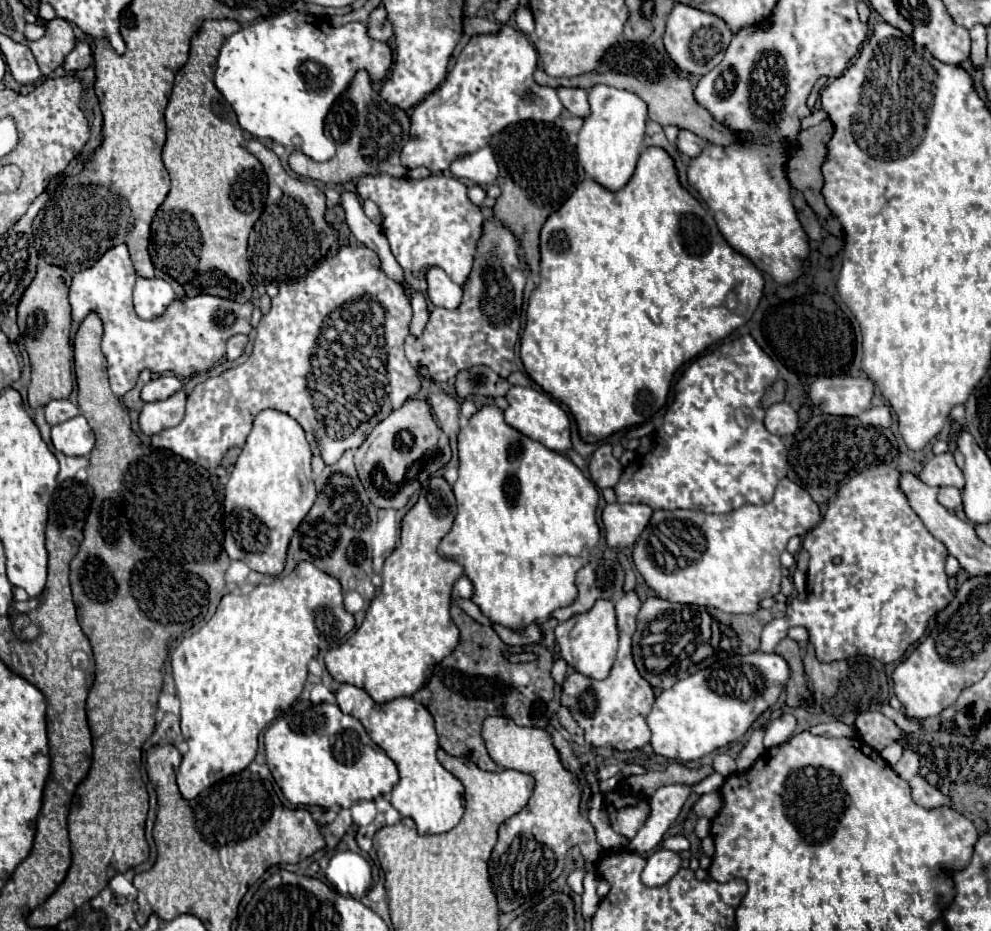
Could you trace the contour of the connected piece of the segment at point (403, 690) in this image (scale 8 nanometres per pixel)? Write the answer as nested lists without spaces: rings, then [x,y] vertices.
[[[431,477],[427,485],[421,489],[417,503],[407,511],[407,515],[401,521],[399,547],[385,559],[385,567],[381,573],[383,587],[379,597],[371,601],[363,625],[343,645],[331,649],[325,655],[325,665],[333,679],[337,679],[339,683],[351,683],[355,687],[365,689],[375,703],[387,703],[397,697],[411,697],[417,689],[425,685],[427,675],[435,667],[435,663],[447,657],[455,649],[455,643],[459,641],[459,629],[451,623],[449,607],[451,589],[455,581],[463,575],[463,567],[455,561],[443,559],[437,553],[439,541],[449,533],[453,525],[455,513],[457,505],[451,485],[443,477]]]

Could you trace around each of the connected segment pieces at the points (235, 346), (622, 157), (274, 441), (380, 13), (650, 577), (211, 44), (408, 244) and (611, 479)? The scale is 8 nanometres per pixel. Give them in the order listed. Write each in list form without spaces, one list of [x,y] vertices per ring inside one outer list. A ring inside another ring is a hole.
[[[235,335],[235,337],[231,337],[227,341],[227,359],[229,361],[237,359],[243,353],[245,345],[247,345],[247,335]]]
[[[601,83],[591,87],[587,95],[591,113],[585,117],[585,123],[579,131],[577,159],[591,179],[595,179],[597,183],[601,183],[611,191],[617,191],[631,179],[635,171],[645,135],[647,105],[631,91]]]
[[[265,409],[255,417],[253,429],[237,457],[225,485],[225,551],[231,561],[229,583],[245,583],[249,571],[281,575],[291,535],[305,519],[317,497],[311,475],[311,447],[303,427],[287,413]],[[245,563],[251,567],[247,567]]]
[[[377,7],[371,15],[369,15],[369,21],[367,21],[367,27],[369,27],[369,35],[371,37],[393,37],[393,31],[391,31],[391,21],[387,19],[387,11],[385,7]]]
[[[787,477],[779,481],[773,501],[765,505],[743,505],[737,511],[725,515],[709,515],[703,511],[653,511],[649,525],[639,535],[633,547],[633,563],[643,575],[645,583],[661,597],[673,603],[715,607],[725,613],[751,613],[759,609],[765,597],[775,597],[781,589],[781,563],[779,555],[785,551],[787,541],[793,535],[803,535],[813,529],[821,519],[821,511],[811,495],[789,481]]]
[[[209,19],[209,21],[205,21],[201,25],[199,33],[191,41],[191,57],[193,57],[193,61],[187,61],[185,67],[175,75],[175,87],[173,87],[173,93],[171,93],[165,109],[167,139],[165,147],[163,147],[163,163],[165,163],[165,168],[169,173],[169,177],[171,177],[171,191],[169,191],[167,199],[163,201],[163,205],[159,207],[159,211],[155,213],[155,219],[153,219],[153,225],[151,225],[151,249],[153,249],[151,253],[155,253],[155,255],[151,255],[151,261],[153,261],[153,265],[157,269],[161,269],[163,273],[171,275],[173,279],[177,279],[183,285],[183,289],[185,289],[185,293],[189,297],[199,295],[199,291],[211,291],[211,295],[217,295],[217,297],[223,297],[223,299],[231,299],[231,301],[237,301],[237,303],[247,303],[251,299],[251,293],[253,293],[253,287],[251,287],[251,269],[249,269],[249,259],[247,259],[247,237],[249,237],[255,221],[263,213],[263,205],[265,205],[265,199],[267,199],[267,175],[265,175],[261,163],[257,161],[257,157],[247,151],[245,137],[243,137],[243,129],[237,123],[235,111],[223,99],[223,95],[219,93],[219,89],[213,83],[213,75],[215,75],[219,51],[223,47],[225,39],[229,35],[233,35],[235,31],[239,31],[239,29],[241,29],[241,25],[237,21],[231,21],[231,19],[221,19],[221,21],[219,19]]]
[[[379,173],[379,175],[363,175],[357,181],[357,193],[363,199],[371,199],[377,203],[381,215],[383,215],[383,233],[389,239],[391,251],[395,255],[395,259],[399,261],[399,265],[405,271],[421,271],[427,267],[441,267],[457,285],[465,285],[469,275],[471,275],[471,267],[475,261],[475,247],[479,243],[479,239],[483,237],[483,223],[485,223],[485,215],[481,211],[479,205],[471,203],[467,197],[467,187],[453,179],[453,177],[445,177],[445,175],[429,175],[425,179],[413,181],[409,177],[391,177],[387,173]]]
[[[601,445],[595,453],[593,459],[589,463],[589,473],[593,483],[599,489],[607,489],[607,487],[615,487],[615,483],[619,481],[623,467],[621,463],[611,455],[611,447],[609,445]]]

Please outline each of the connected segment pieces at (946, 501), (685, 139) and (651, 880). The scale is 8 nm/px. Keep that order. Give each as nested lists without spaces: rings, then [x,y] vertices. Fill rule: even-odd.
[[[941,487],[939,489],[939,503],[953,511],[957,505],[961,505],[961,491],[957,487]]]
[[[681,131],[679,133],[679,141],[677,141],[677,147],[681,153],[685,153],[687,157],[695,157],[703,151],[703,147],[707,145],[705,139],[699,139],[695,133],[691,131]]]
[[[657,849],[649,859],[641,873],[641,881],[647,887],[659,887],[665,885],[681,867],[681,859],[675,851],[669,849]]]

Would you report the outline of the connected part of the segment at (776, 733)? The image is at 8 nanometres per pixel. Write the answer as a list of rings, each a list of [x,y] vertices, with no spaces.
[[[783,713],[781,717],[773,719],[765,731],[765,739],[763,739],[763,745],[769,749],[769,747],[775,747],[775,745],[781,745],[785,743],[793,733],[795,733],[795,717],[791,713]]]

